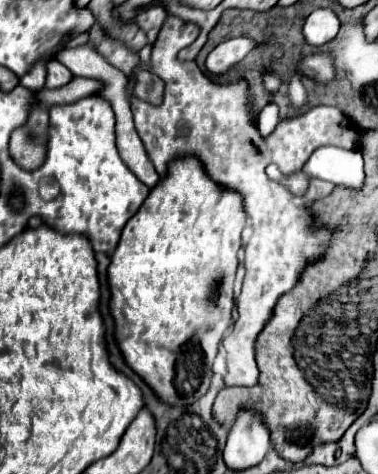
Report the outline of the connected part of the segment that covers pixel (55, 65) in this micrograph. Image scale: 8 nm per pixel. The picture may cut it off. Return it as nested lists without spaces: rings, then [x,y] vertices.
[[[53,58],[53,62],[47,62],[47,82],[45,88],[59,88],[65,86],[69,80],[73,78],[73,74],[59,62]]]

